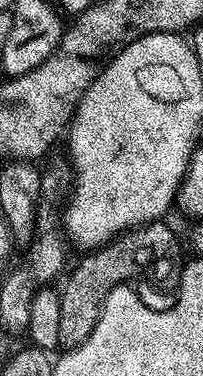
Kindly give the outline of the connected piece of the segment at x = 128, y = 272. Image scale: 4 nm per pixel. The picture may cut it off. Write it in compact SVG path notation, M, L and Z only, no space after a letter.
M163 220L144 222L142 226L136 226L133 230L124 230L119 237L111 239L107 245L84 253L87 255L72 268L71 275L68 276L67 283L64 284L63 291L59 294L59 342L63 345L64 351L74 350L86 340L89 332L93 332L105 296L113 288L130 283L135 280L131 278L137 277L138 274L151 274L152 280L160 282L163 286L178 287L183 275L185 257L183 258L182 252L175 247L175 234L165 223L166 221Z

